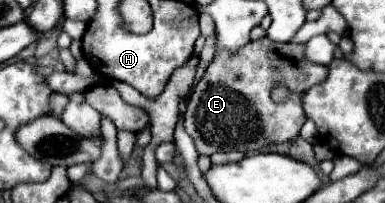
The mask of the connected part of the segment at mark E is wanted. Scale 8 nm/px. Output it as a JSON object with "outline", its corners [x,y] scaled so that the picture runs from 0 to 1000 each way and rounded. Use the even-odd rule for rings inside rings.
{"outline":[[[696,172],[649,202],[613,261],[561,232],[556,291],[525,389],[504,419],[483,527],[483,655],[504,685],[519,764],[561,744],[655,754],[701,704],[743,704],[774,675],[795,576],[779,468],[852,369],[847,320],[821,320],[790,281],[784,212],[717,212]],[[712,409],[743,409],[764,458],[738,507],[701,488]]]}

